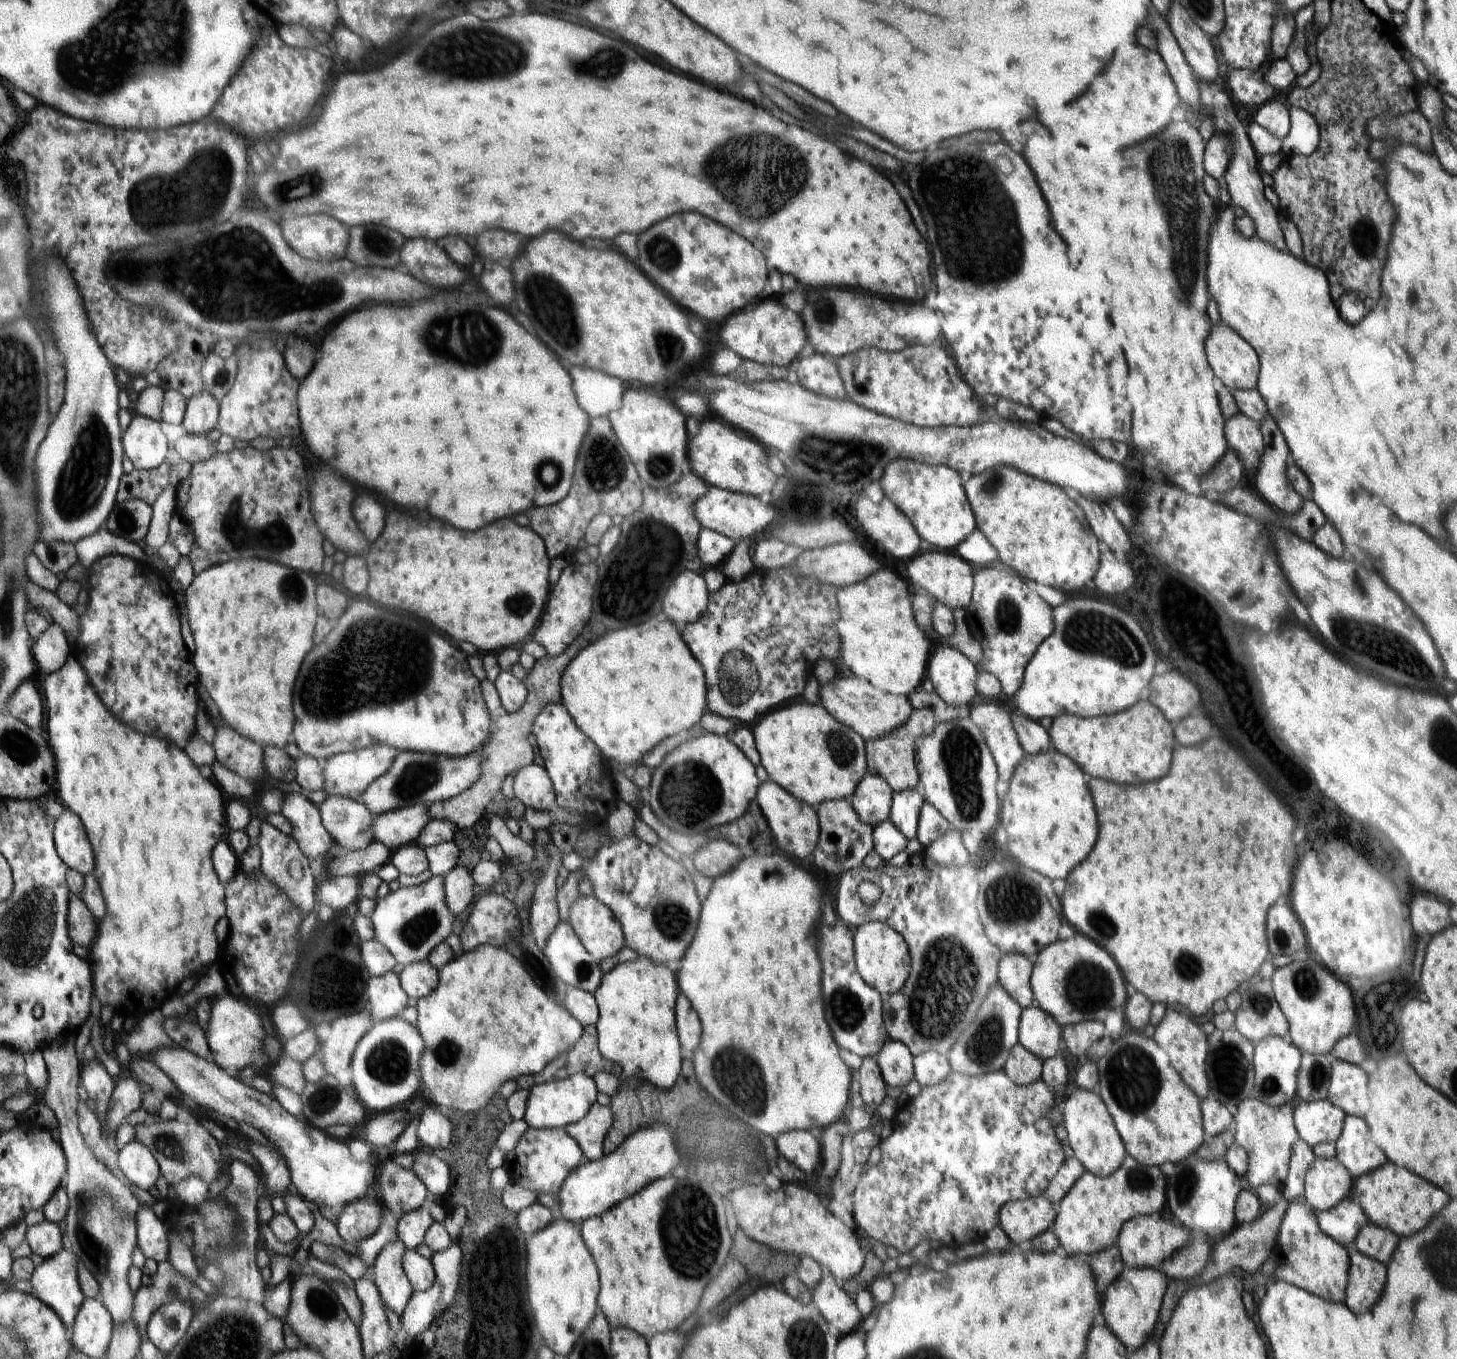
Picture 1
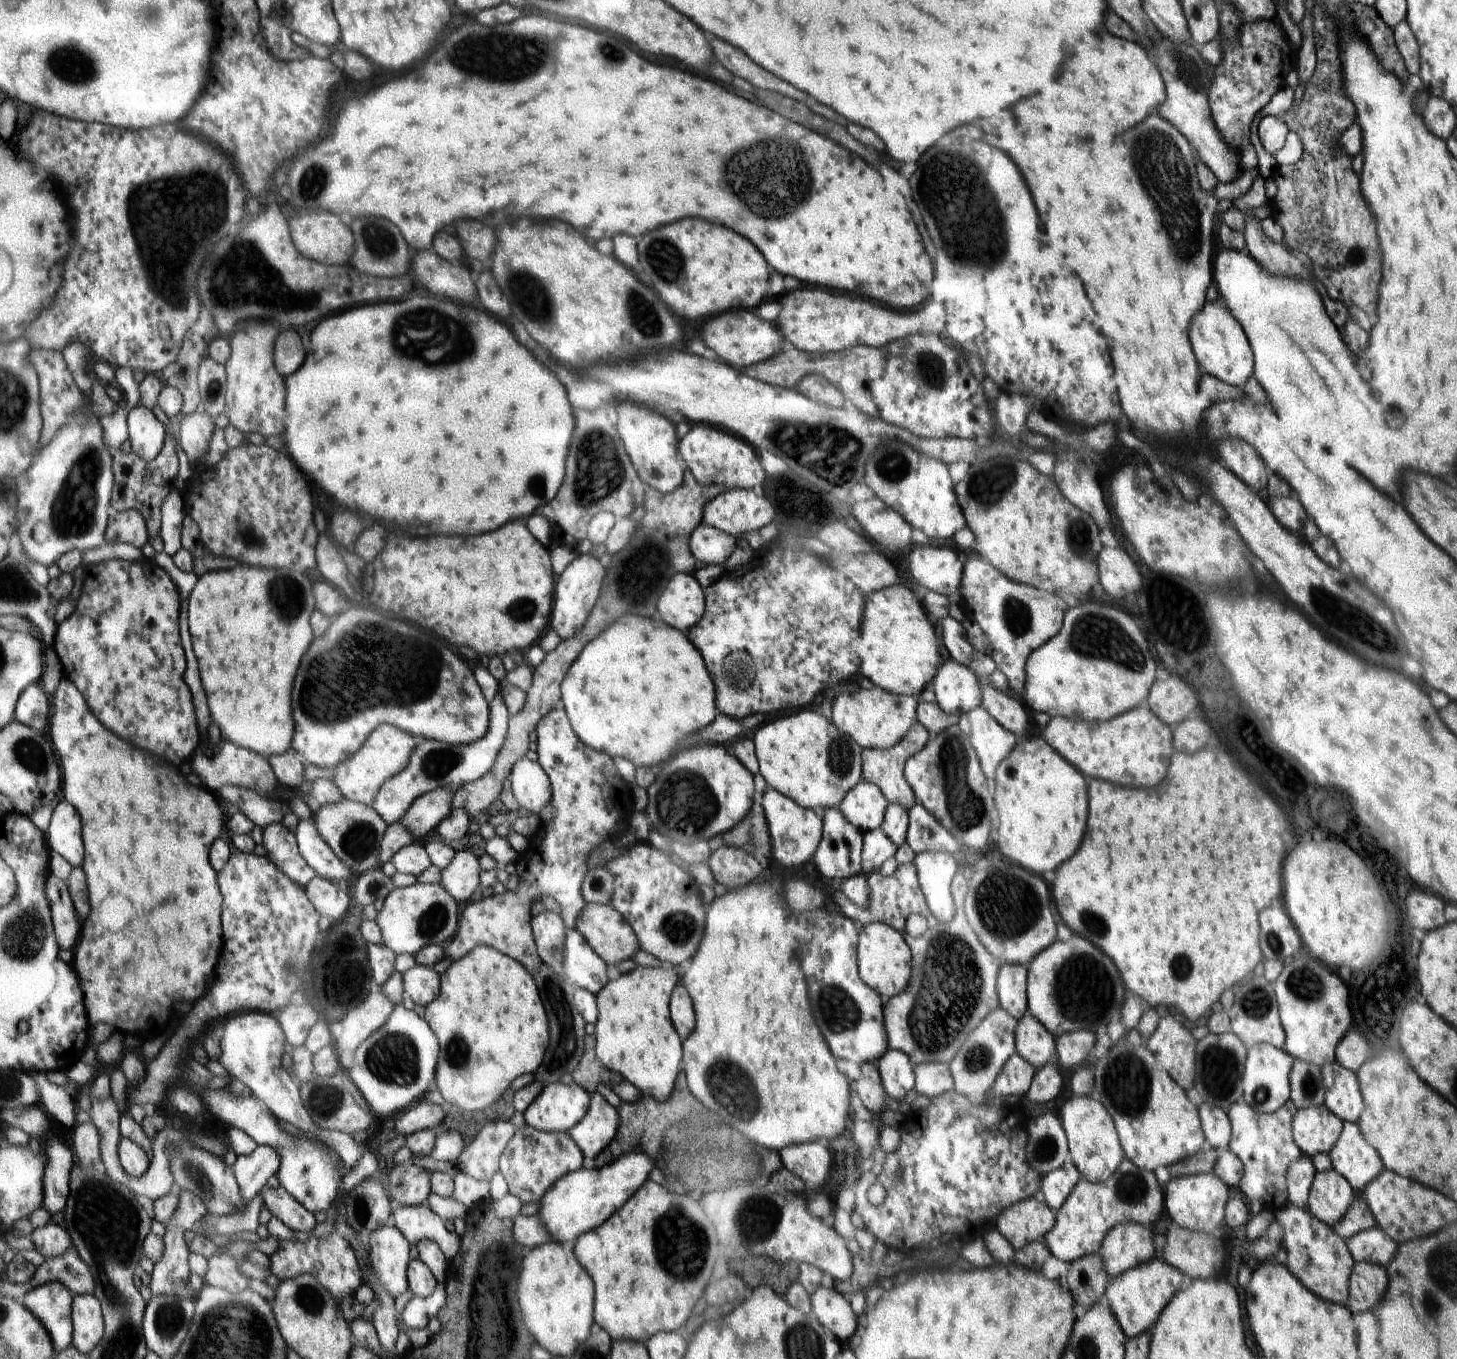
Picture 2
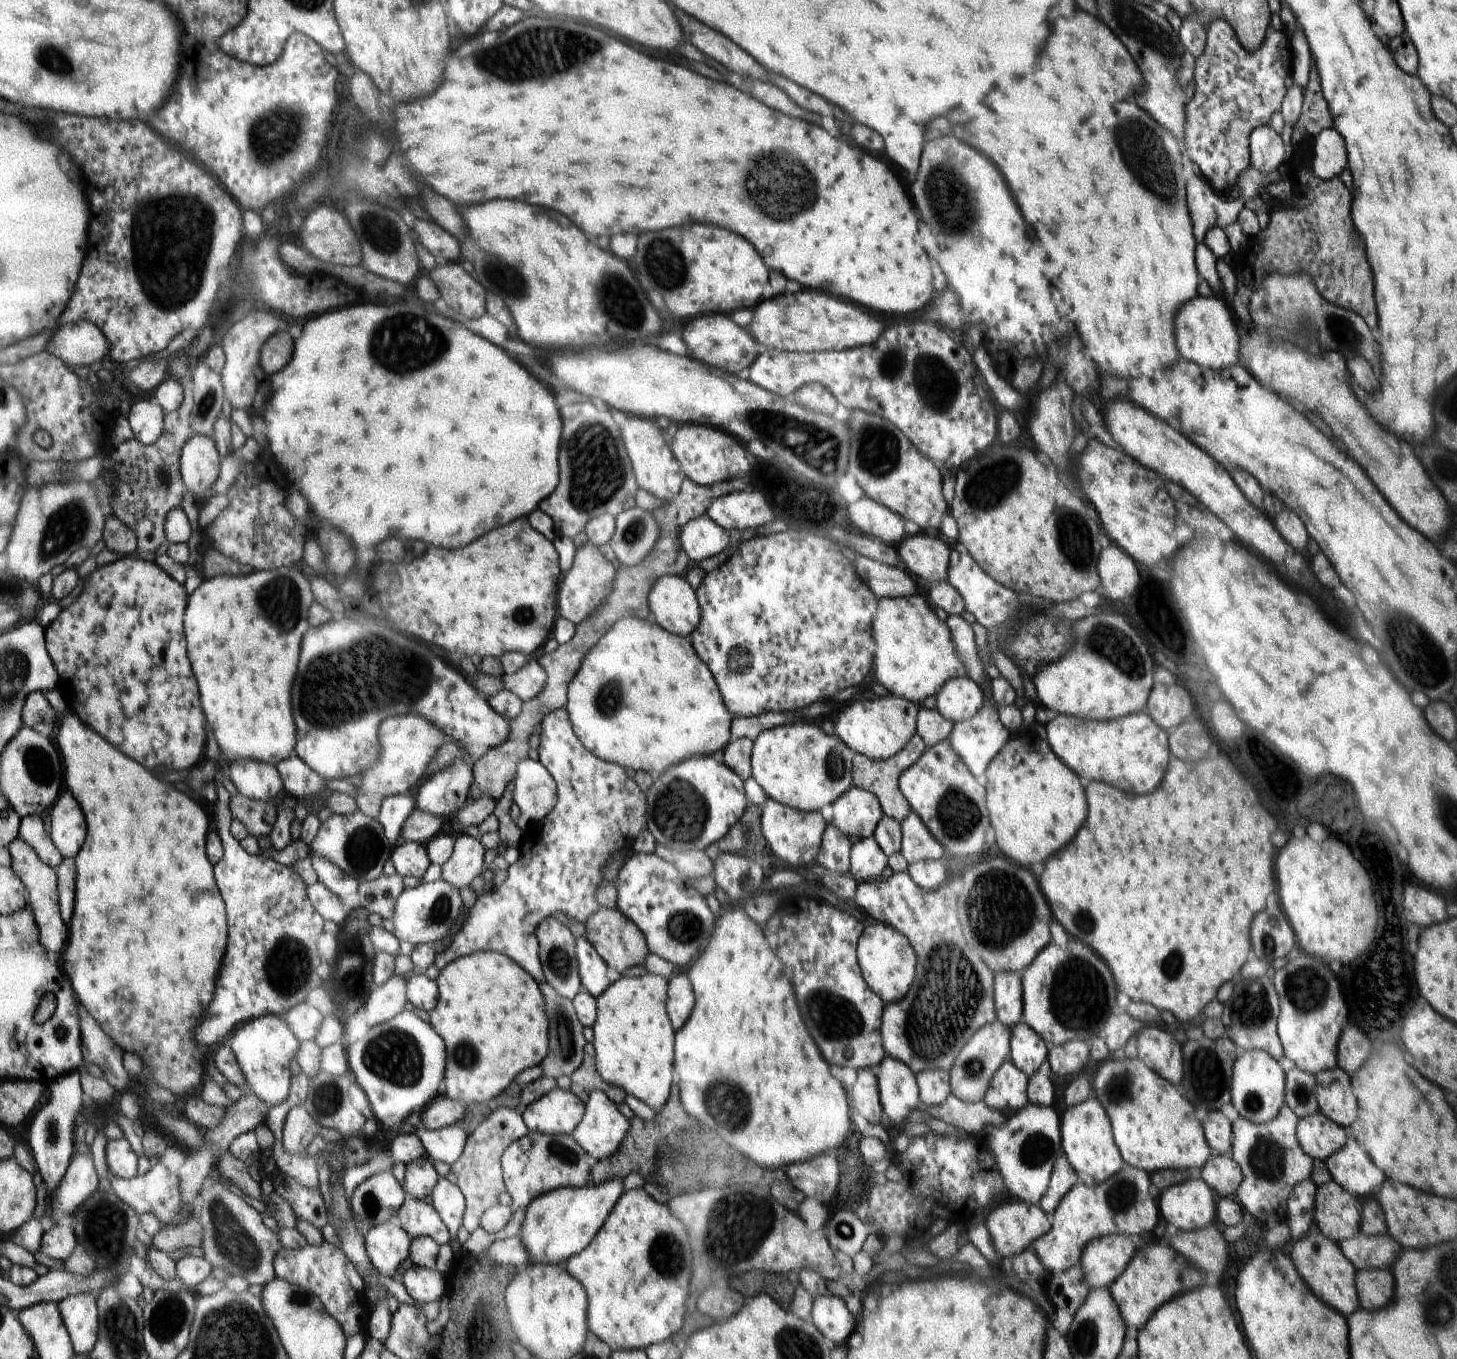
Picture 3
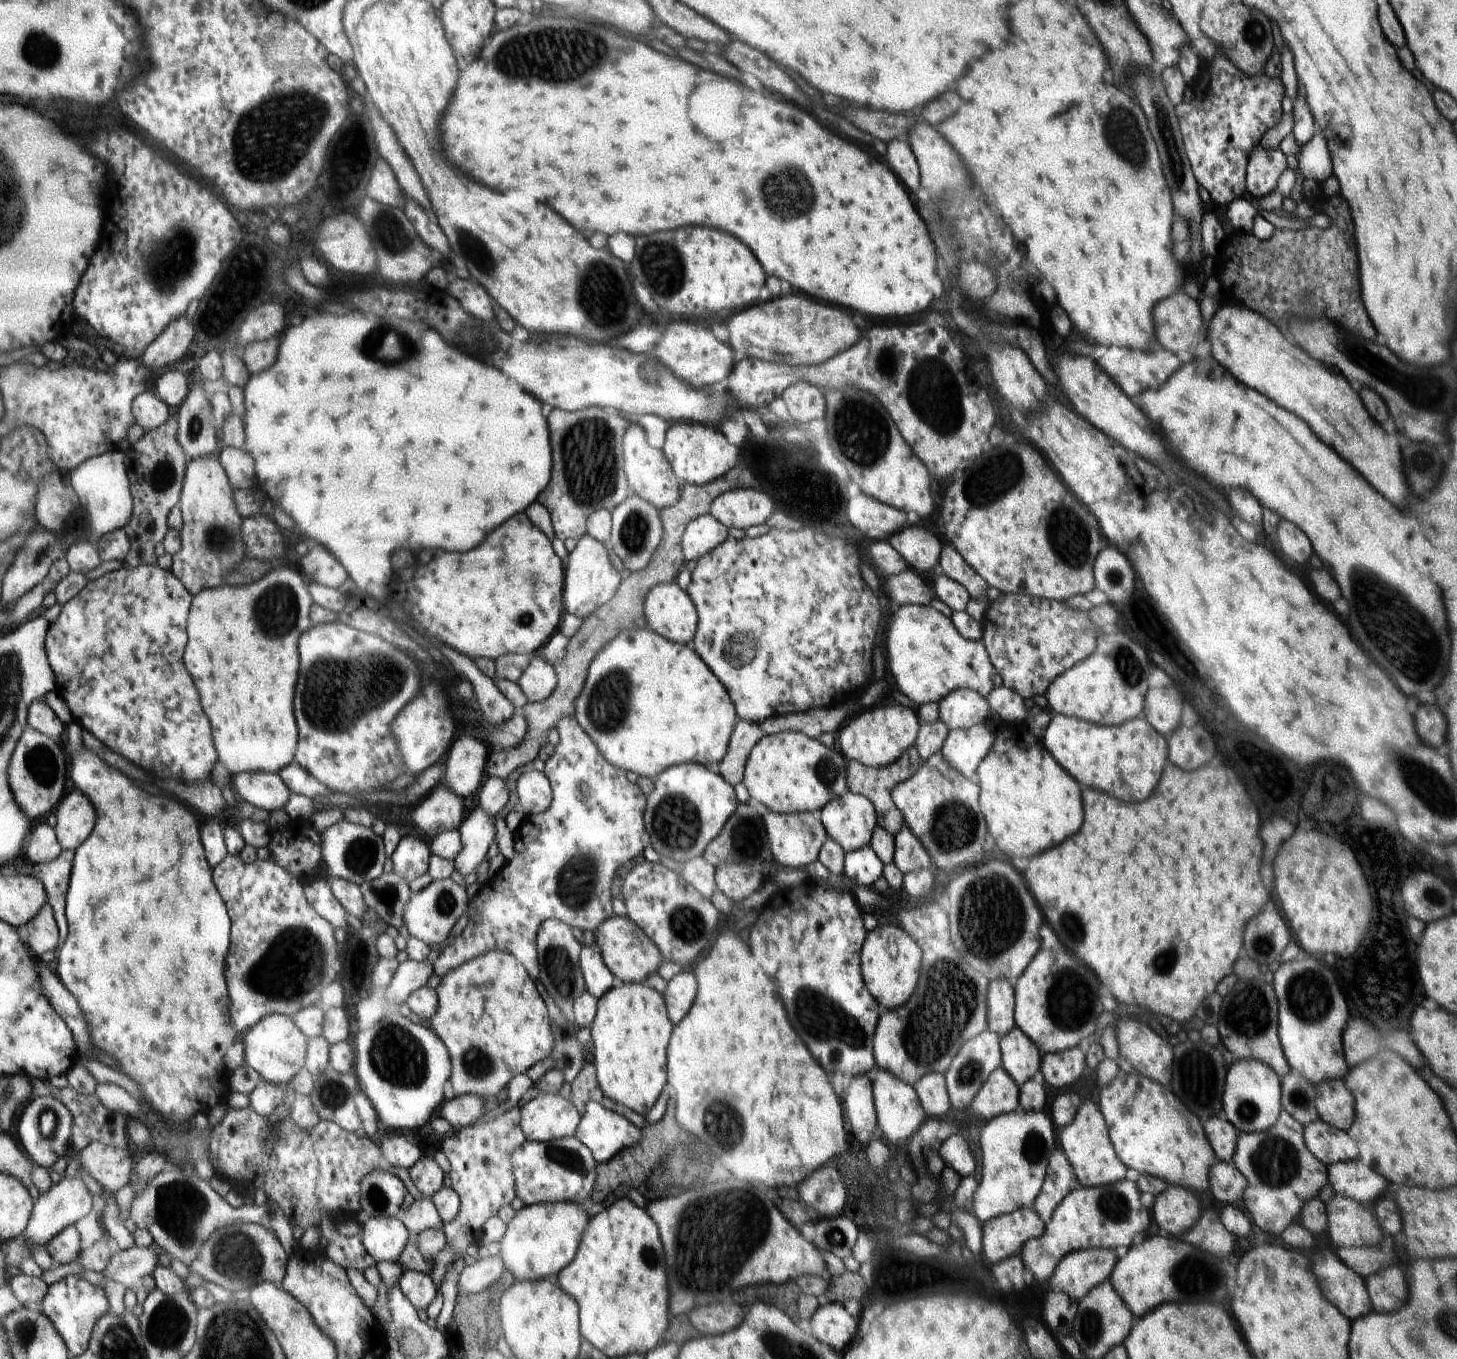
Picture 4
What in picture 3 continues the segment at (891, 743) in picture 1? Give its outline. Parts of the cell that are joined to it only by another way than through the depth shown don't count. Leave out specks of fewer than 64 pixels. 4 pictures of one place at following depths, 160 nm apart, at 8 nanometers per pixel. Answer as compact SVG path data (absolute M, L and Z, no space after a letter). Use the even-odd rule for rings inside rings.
M914 735L909 740L908 746L890 759L870 759L858 753L853 760L854 786L874 793L878 797L878 800L881 801L881 808L885 813L885 817L892 817L901 823L912 814L911 806L899 788L901 775L925 754L926 748L927 746L924 744L922 737Z

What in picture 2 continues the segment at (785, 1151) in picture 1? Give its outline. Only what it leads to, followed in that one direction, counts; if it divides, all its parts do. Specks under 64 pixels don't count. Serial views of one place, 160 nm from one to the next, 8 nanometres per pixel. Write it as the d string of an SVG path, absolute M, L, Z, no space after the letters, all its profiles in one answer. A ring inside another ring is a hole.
M808 1142L802 1146L792 1144L782 1148L779 1155L785 1170L798 1176L807 1187L812 1184L814 1188L820 1188L834 1167L828 1149L818 1142Z

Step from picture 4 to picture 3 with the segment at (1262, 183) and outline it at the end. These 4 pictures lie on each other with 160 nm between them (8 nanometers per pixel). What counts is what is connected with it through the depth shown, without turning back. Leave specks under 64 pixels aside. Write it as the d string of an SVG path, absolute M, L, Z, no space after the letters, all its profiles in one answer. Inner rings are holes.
M1270 124L1256 127L1249 136L1249 166L1268 177L1286 163L1282 137Z

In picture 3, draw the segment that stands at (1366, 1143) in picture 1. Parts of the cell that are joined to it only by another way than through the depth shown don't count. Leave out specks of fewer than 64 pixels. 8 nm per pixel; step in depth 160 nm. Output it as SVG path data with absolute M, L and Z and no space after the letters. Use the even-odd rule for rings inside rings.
M1350 1134L1346 1144L1332 1153L1324 1163L1332 1181L1356 1198L1376 1192L1387 1179L1385 1172L1372 1164L1361 1144Z

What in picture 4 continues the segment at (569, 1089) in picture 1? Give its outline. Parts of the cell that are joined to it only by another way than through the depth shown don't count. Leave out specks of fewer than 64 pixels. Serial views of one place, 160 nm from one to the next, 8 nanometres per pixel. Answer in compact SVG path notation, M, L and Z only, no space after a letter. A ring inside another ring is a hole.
M540 1093L520 1108L520 1125L528 1141L574 1137L581 1114L575 1104L560 1093Z

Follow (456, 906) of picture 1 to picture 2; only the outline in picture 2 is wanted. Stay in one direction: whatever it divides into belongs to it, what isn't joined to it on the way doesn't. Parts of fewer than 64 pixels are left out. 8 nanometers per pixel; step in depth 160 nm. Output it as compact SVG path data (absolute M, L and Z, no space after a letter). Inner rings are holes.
M456 850L453 862L441 871L441 884L454 900L468 900L480 886L478 860L470 850Z

